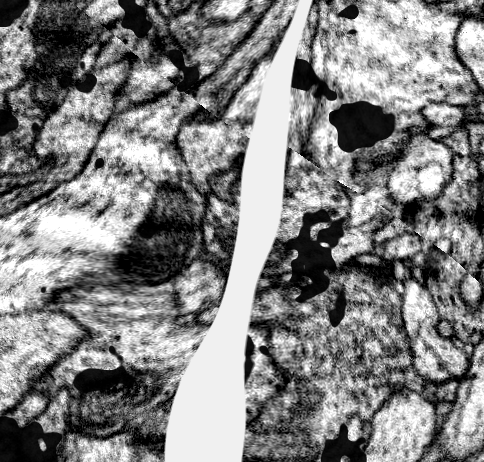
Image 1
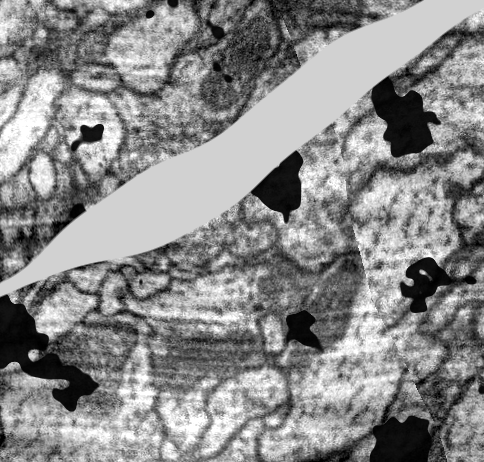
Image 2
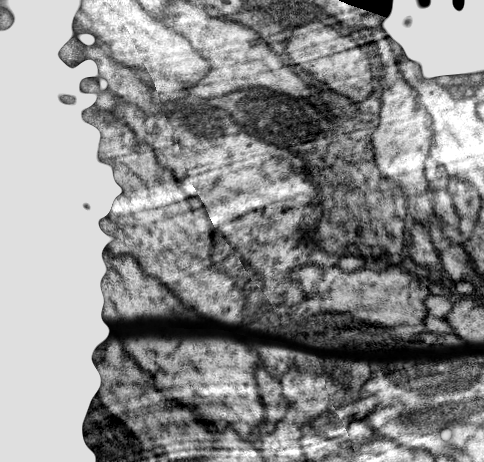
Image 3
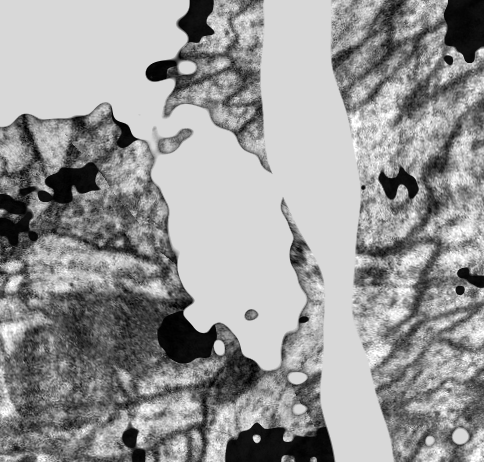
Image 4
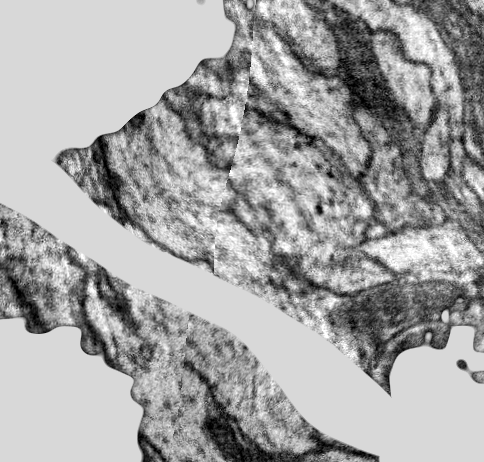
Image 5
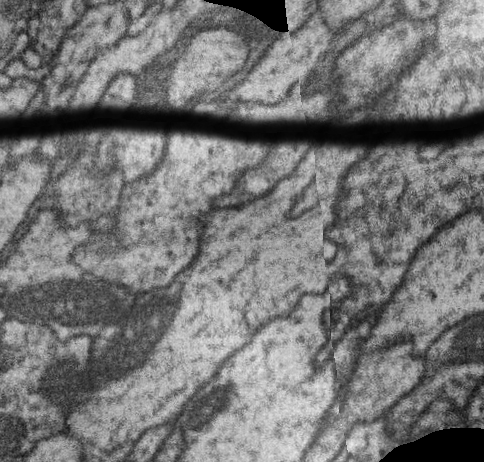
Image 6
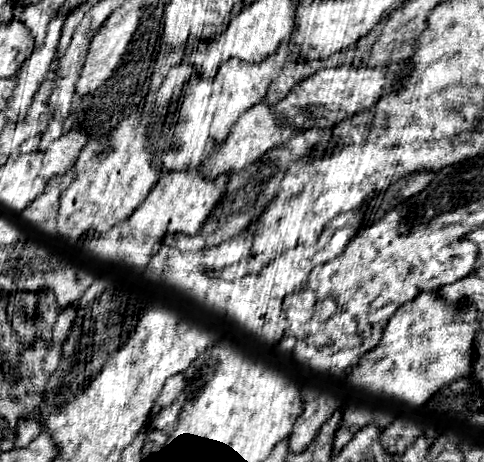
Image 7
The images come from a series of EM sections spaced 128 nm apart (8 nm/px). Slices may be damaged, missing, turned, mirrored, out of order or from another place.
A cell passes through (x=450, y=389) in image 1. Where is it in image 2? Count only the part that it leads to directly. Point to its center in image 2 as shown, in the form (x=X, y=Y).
(x=95, y=78)

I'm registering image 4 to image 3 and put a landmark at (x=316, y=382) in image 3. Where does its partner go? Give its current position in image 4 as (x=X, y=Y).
(x=161, y=430)

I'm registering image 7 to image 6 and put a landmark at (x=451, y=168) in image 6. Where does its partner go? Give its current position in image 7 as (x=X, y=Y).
(x=442, y=243)

